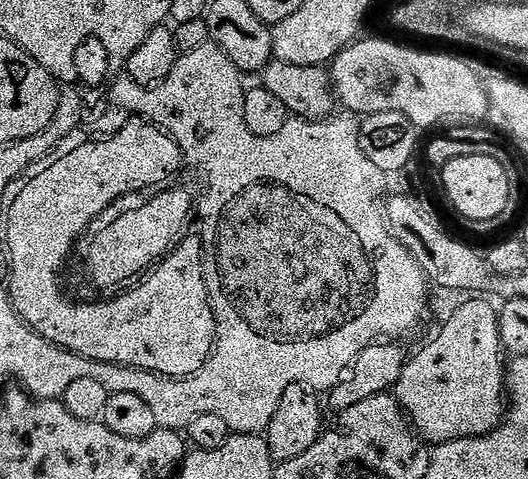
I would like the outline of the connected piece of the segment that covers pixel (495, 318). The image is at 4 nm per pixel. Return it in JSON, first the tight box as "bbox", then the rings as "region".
{"bbox":[395,295,507,446],"region":[[[477,295],[465,299],[446,319],[441,334],[406,360],[395,386],[395,396],[405,410],[405,416],[413,422],[413,428],[426,442],[438,446],[464,437],[482,437],[500,427],[507,412],[507,361],[501,358],[501,353],[503,346],[498,306]]]}

